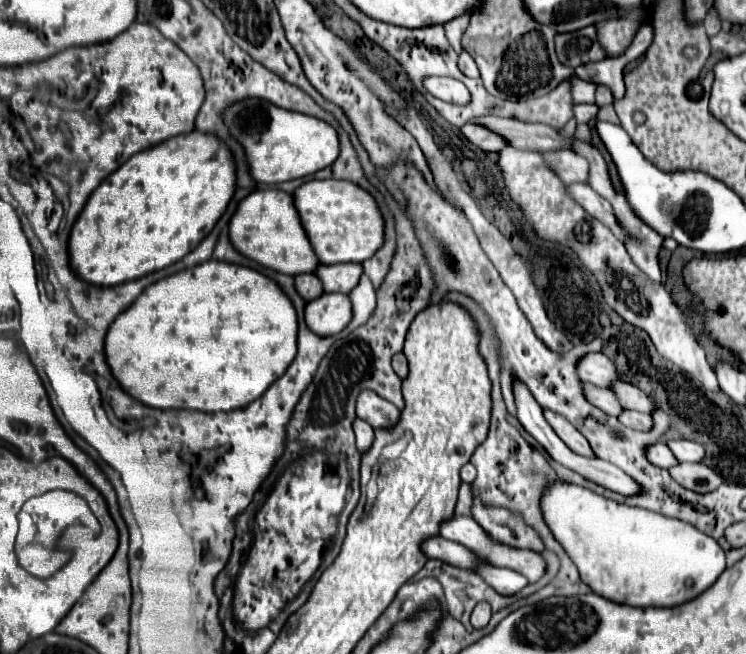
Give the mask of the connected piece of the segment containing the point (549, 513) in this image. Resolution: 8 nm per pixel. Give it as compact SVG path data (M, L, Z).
M554 482L542 496L542 512L554 538L576 564L592 592L628 606L678 606L708 590L726 568L720 544L676 518L618 504L588 488Z

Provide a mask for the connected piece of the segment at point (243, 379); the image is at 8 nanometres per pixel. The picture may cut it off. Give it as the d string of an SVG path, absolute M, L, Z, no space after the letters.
M208 260L202 262L198 266L186 268L178 274L166 276L162 280L158 280L156 284L148 286L136 300L134 304L124 310L122 314L116 316L116 320L112 322L108 336L106 336L106 360L112 368L114 378L120 382L120 386L124 388L124 392L128 392L132 398L140 400L146 406L152 408L188 408L188 410L200 410L200 412L230 412L236 408L244 408L250 402L254 402L258 396L264 394L266 388L272 386L272 382L276 382L286 368L290 366L290 362L296 356L296 334L298 334L298 316L296 310L290 302L290 298L284 294L284 290L268 276L240 266L240 264L230 264L230 262L220 262L220 260Z

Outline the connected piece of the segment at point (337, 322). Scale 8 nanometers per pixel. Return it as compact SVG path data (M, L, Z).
M322 294L318 300L306 304L306 324L318 336L334 336L342 332L352 320L352 302L348 294Z

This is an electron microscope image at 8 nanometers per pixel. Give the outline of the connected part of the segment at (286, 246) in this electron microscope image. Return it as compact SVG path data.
M268 188L256 190L250 196L246 196L238 204L236 214L230 220L230 240L234 248L244 256L288 276L314 272L316 266L320 266L320 260L308 240L308 234L294 206L294 196L284 190Z

